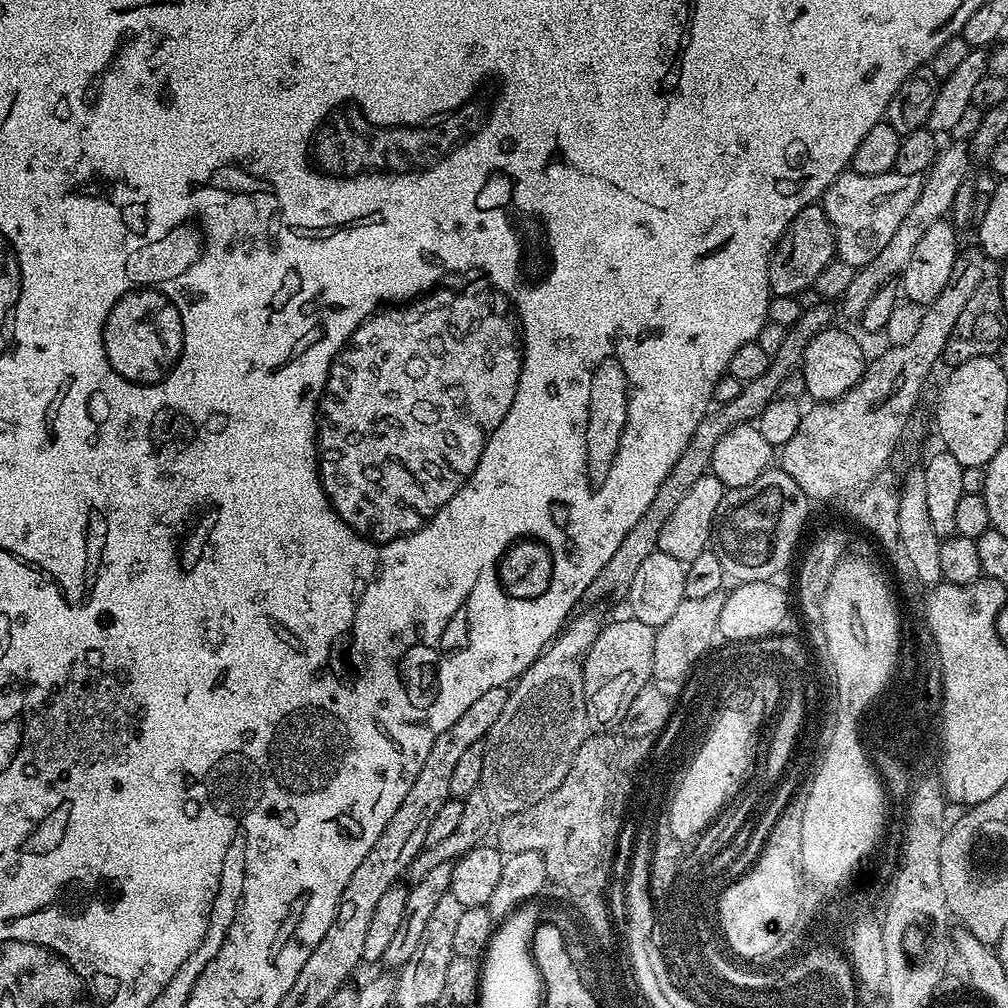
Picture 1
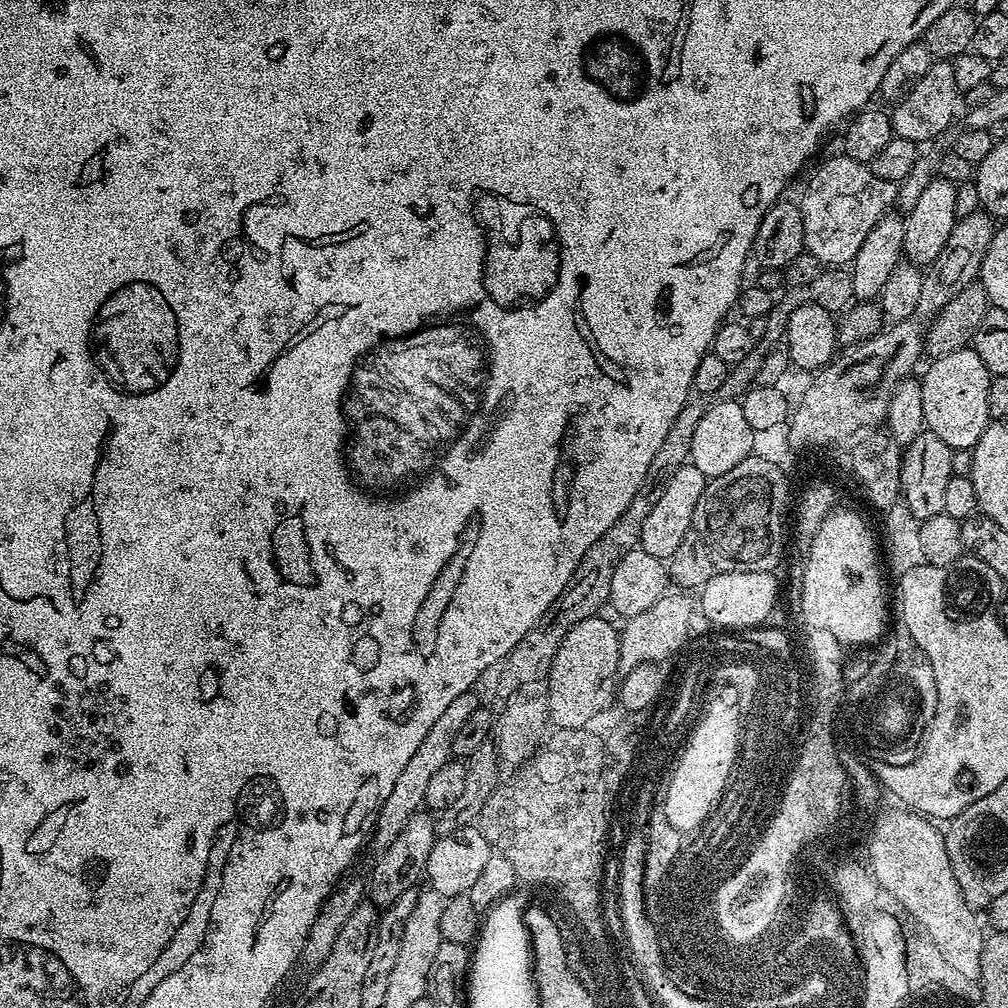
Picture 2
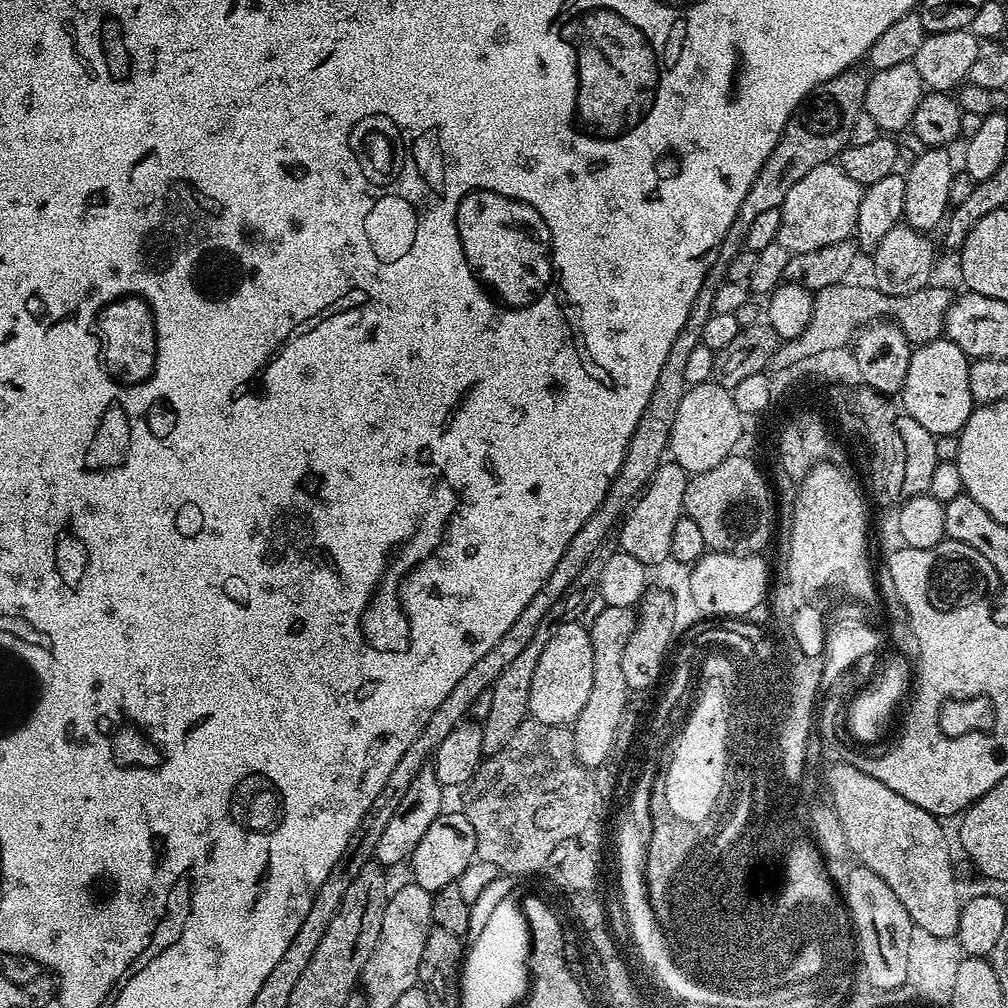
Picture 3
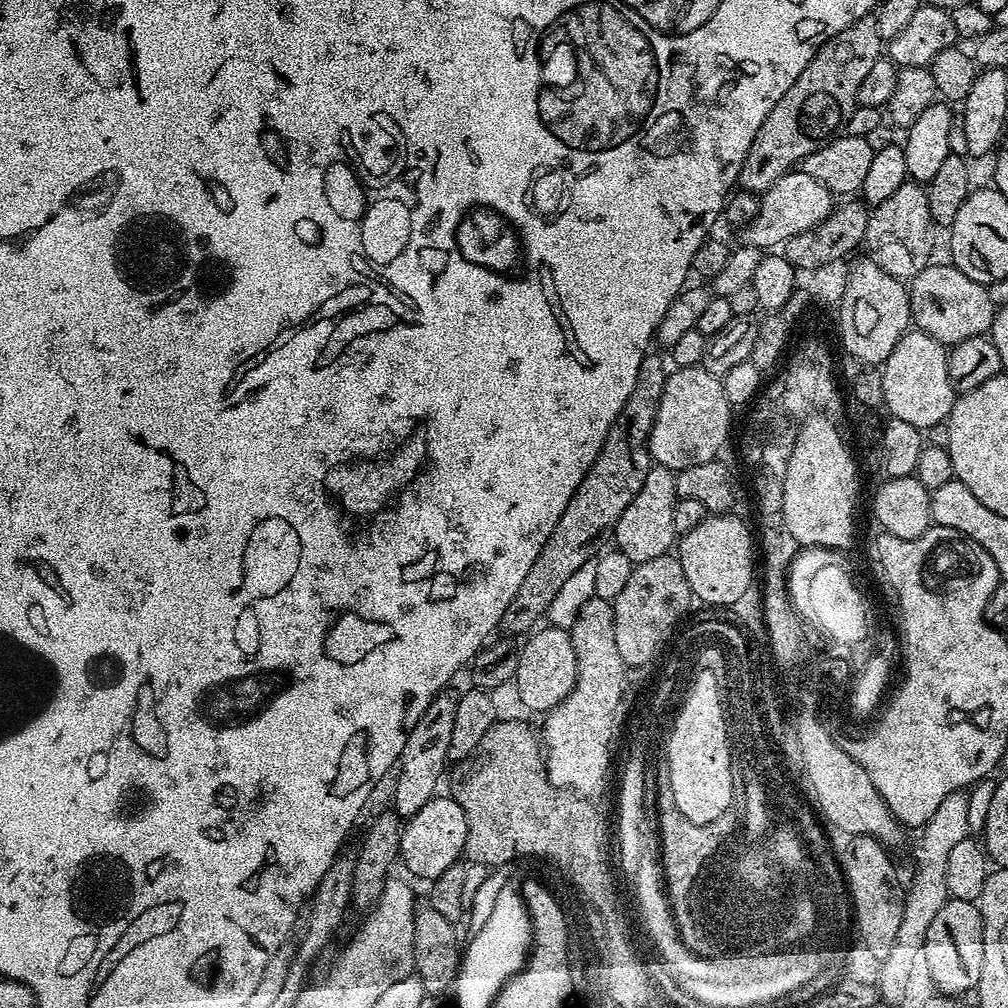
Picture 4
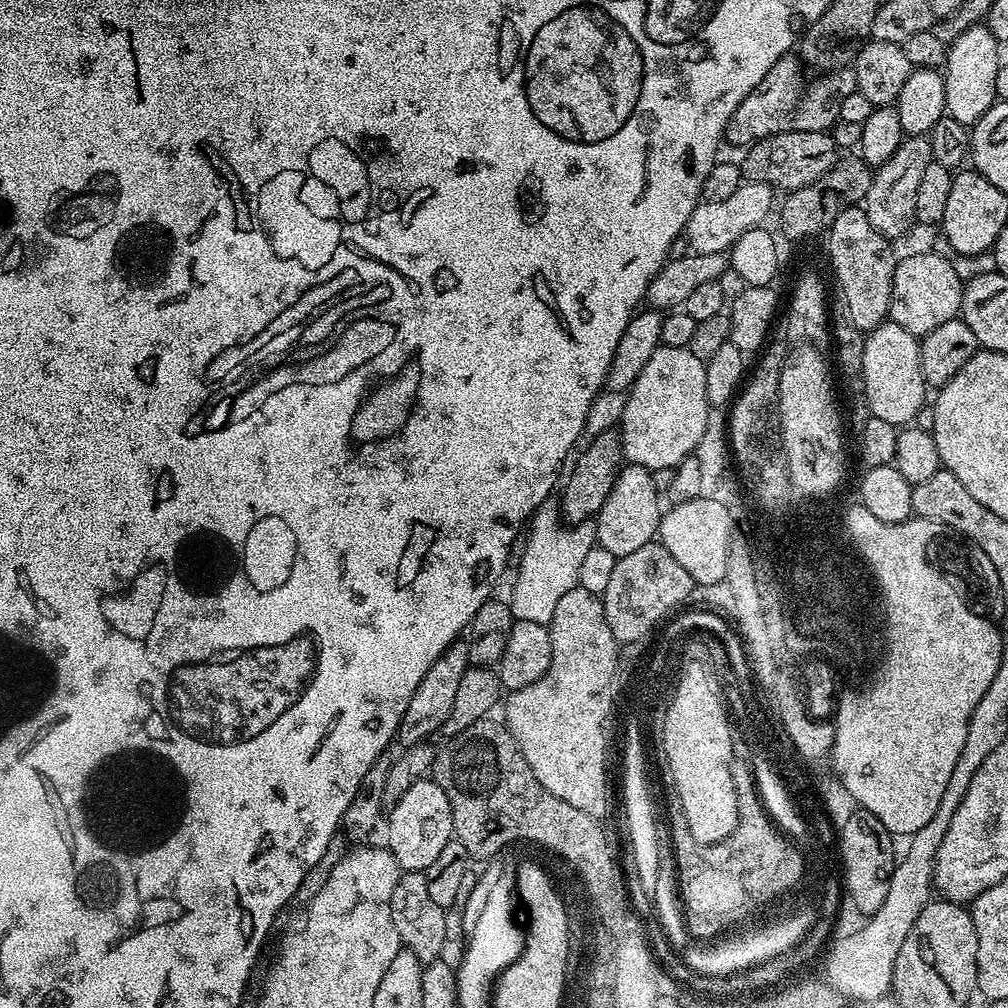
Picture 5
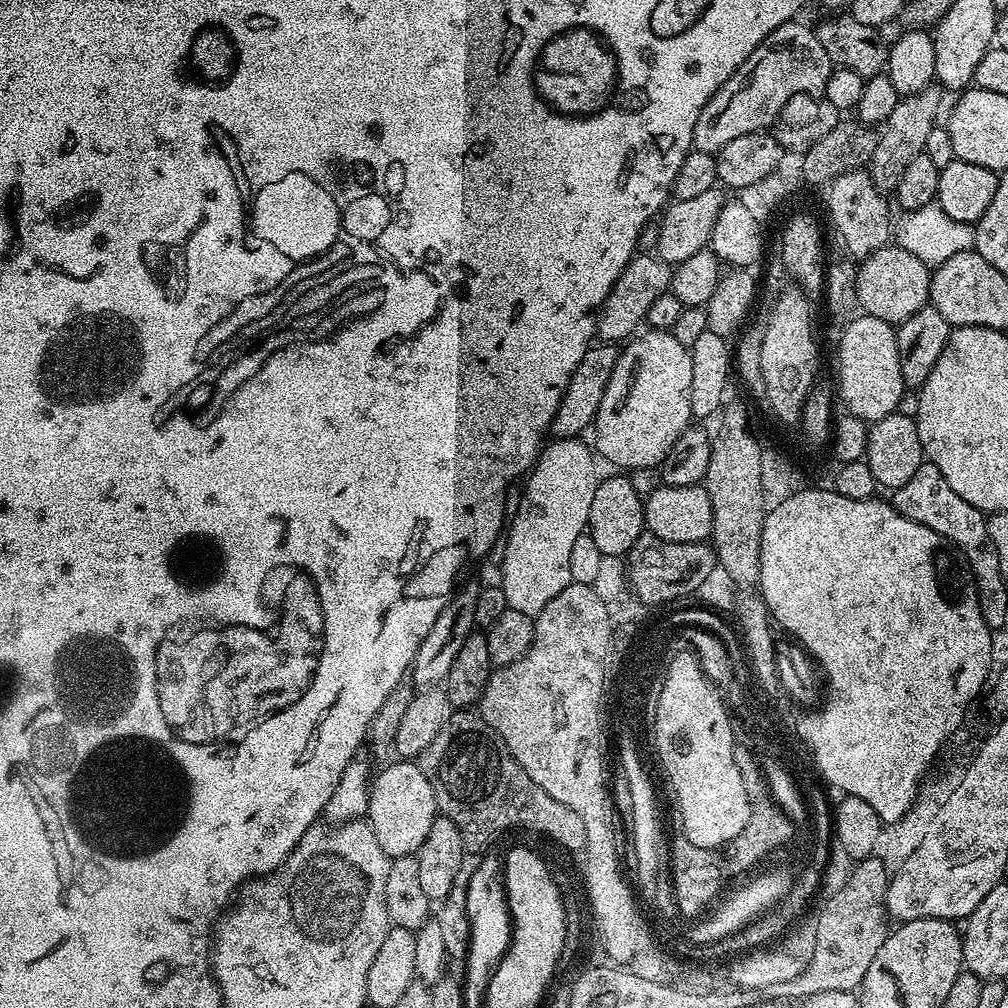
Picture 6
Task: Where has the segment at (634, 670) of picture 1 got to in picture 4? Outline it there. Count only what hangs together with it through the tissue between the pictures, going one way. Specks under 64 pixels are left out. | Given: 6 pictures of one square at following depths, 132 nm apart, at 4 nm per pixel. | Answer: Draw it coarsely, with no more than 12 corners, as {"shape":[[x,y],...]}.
{"shape":[[540,626],[519,645],[514,689],[546,714],[576,687],[567,628]]}

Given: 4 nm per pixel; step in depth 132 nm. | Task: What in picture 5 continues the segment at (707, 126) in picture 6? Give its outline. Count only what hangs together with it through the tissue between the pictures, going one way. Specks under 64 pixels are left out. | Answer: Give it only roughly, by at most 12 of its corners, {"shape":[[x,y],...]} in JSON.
{"shape":[[783,56],[740,103],[727,143],[776,132],[828,132],[856,91],[851,67],[804,92]]}

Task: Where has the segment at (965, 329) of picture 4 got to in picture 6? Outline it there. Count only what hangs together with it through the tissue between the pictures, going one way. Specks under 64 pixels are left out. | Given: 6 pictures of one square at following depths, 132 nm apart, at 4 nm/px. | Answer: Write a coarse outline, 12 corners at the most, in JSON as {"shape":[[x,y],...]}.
{"shape":[[885,246],[859,261],[857,302],[898,326],[929,303],[929,265]]}

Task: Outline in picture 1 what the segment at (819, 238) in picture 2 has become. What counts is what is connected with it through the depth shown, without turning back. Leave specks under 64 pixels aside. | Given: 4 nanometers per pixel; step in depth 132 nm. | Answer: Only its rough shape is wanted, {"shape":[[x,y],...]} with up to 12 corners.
{"shape":[[840,173],[822,207],[836,254],[878,258],[924,188],[920,176]]}

